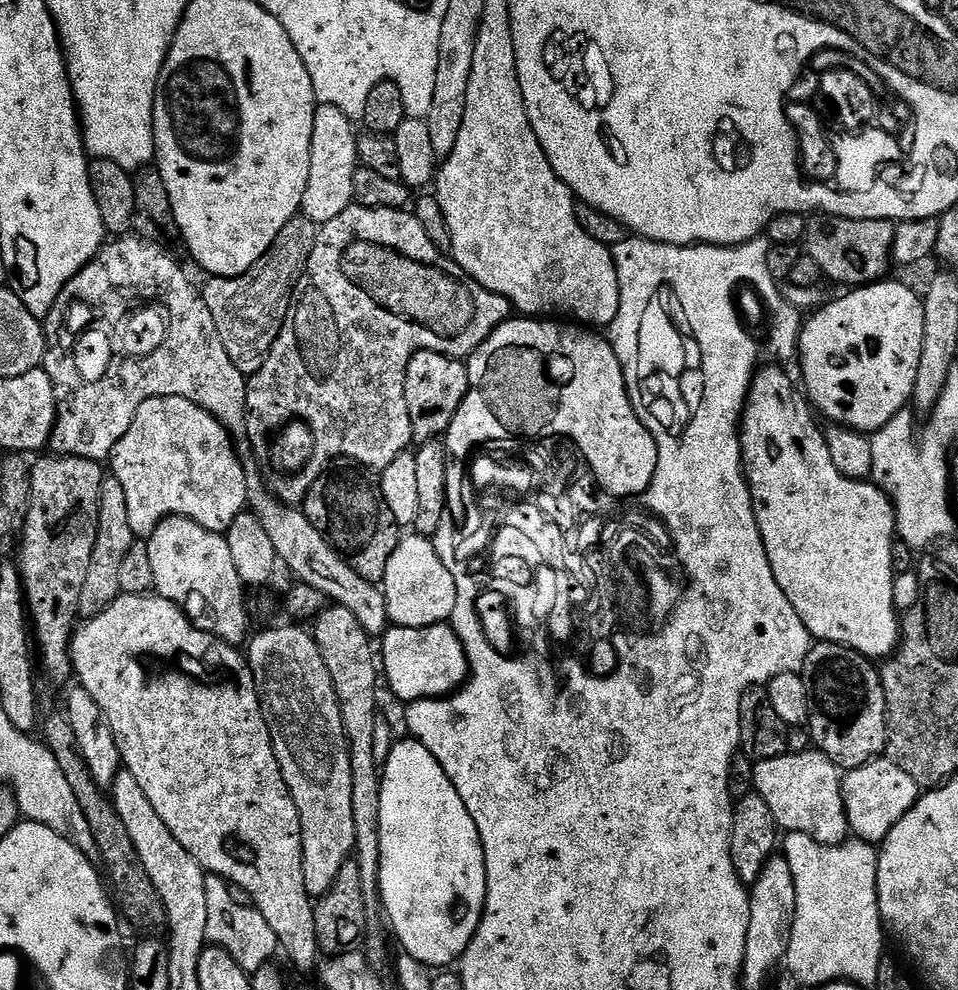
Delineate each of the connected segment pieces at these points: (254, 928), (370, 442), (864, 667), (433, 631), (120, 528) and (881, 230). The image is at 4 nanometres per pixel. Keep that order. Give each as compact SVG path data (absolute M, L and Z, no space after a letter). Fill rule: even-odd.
M208 878L205 879L204 885L206 886L206 934L208 935L207 943L209 945L221 948L222 950L226 950L226 954L230 954L230 958L234 958L234 962L238 962L238 966L247 970L249 973L253 974L260 967L267 965L269 961L272 960L271 956L274 954L277 955L278 952L276 935L274 934L274 930L270 930L270 922L266 922L266 918L262 918L260 911L251 903L243 902L244 904L239 904L239 902L236 901L234 897L232 897L233 889L230 887L227 880L221 880L219 878Z
M351 206L332 221L322 225L316 233L314 250L308 255L308 261L304 264L304 270L300 273L292 294L294 299L291 303L296 307L296 314L290 315L296 316L296 326L308 326L310 322L310 332L316 332L316 314L324 314L324 380L314 380L314 382L310 380L310 388L312 388L310 394L340 392L340 424L356 424L356 463L365 464L367 468L373 470L383 470L390 466L399 455L409 451L413 443L410 412L407 410L406 394L404 393L404 372L412 356L418 351L430 350L442 352L448 357L467 358L499 324L503 324L514 312L509 300L486 290L477 280L470 278L470 274L466 274L466 270L462 270L462 266L458 266L451 255L444 253L443 256L439 246L432 241L431 234L424 229L423 222L418 217L411 216L408 210L399 208ZM312 306L316 308L314 312L310 312Z
M816 642L808 652L802 675L808 699L806 728L812 731L812 740L816 743L813 745L819 751L832 759L841 770L860 768L885 755L888 747L888 711L880 672L873 661L841 644Z
M447 623L426 626L425 628L389 627L382 636L384 645L379 645L378 656L382 661L382 676L388 679L388 688L403 702L443 698L459 689L467 681L468 655L464 653L464 643L457 638L455 630Z
M111 474L102 478L102 486L98 490L98 526L94 554L90 554L90 566L86 569L86 583L82 585L82 594L78 594L81 619L92 619L108 609L122 594L120 575L124 572L124 559L132 548L134 537L130 530L130 514L126 510L126 490L122 490L122 482Z
M816 214L807 221L802 244L827 279L829 276L840 284L848 284L844 286L863 286L879 281L887 273L884 271L892 260L895 233L896 224L890 220L858 221Z

